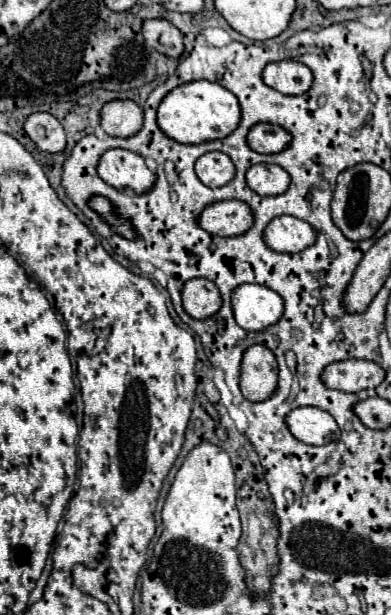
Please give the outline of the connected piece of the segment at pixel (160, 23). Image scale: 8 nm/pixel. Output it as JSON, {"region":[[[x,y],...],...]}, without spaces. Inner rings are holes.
{"region":[[[148,19],[142,23],[142,35],[146,43],[162,55],[180,57],[184,51],[182,33],[166,19]]]}

